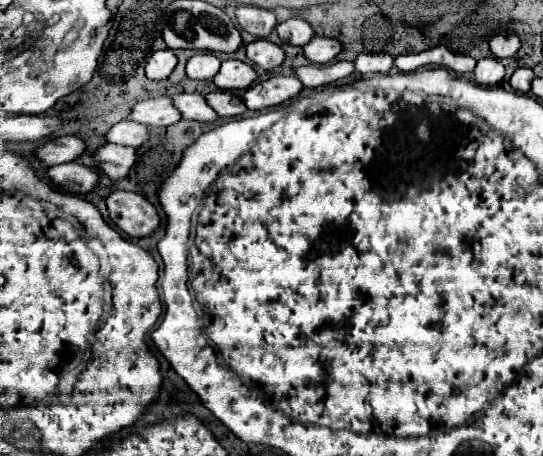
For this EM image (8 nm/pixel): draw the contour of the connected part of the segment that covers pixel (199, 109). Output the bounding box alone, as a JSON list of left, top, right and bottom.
[173,93,219,123]

